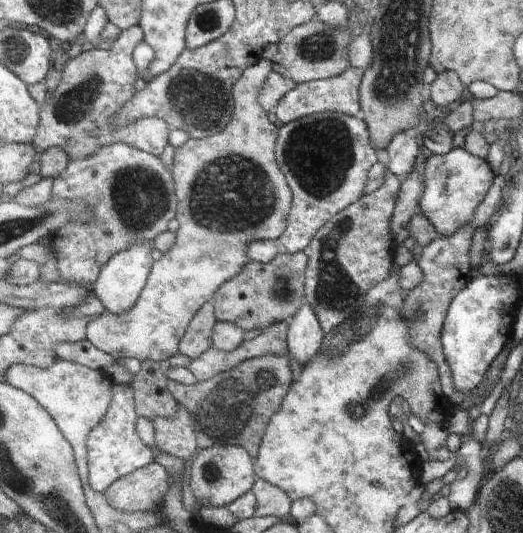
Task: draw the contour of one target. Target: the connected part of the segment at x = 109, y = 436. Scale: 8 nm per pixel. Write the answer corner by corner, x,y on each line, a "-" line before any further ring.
128,384
115,385
115,399
106,421
102,421
92,432
88,441
89,459
91,465
91,485
96,492
106,494
116,481
131,475
153,462
156,462
155,452
142,440
138,434
140,421
137,409
135,390

